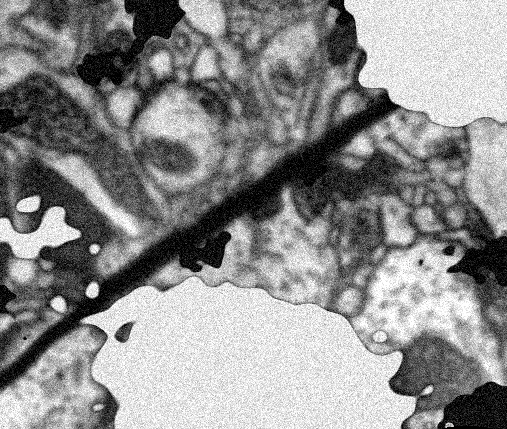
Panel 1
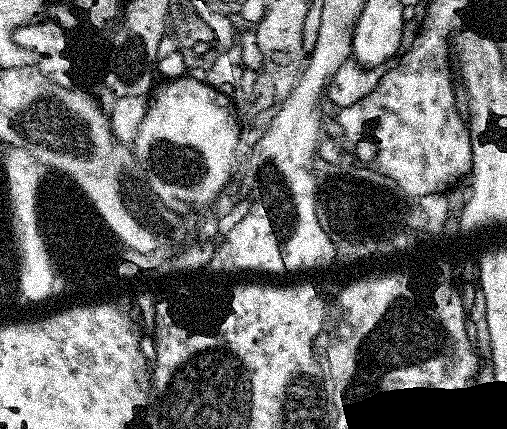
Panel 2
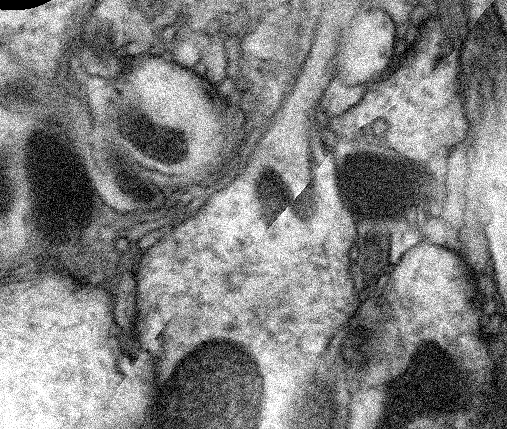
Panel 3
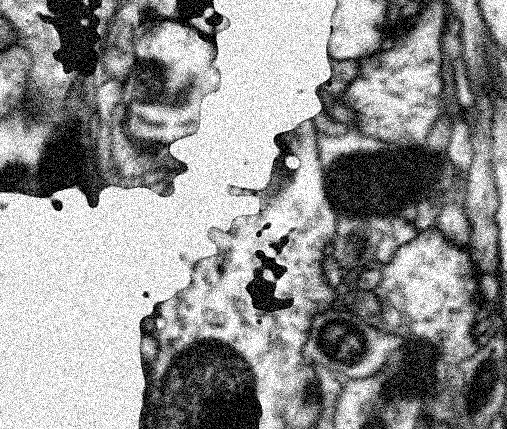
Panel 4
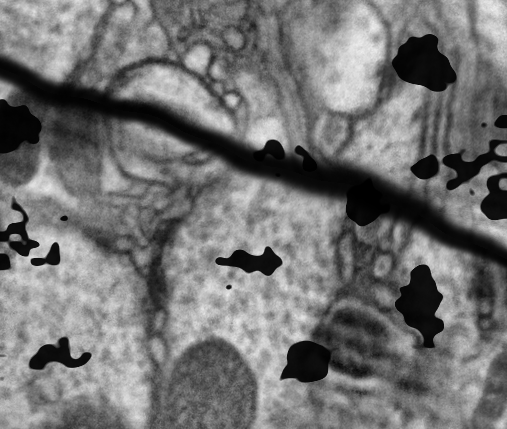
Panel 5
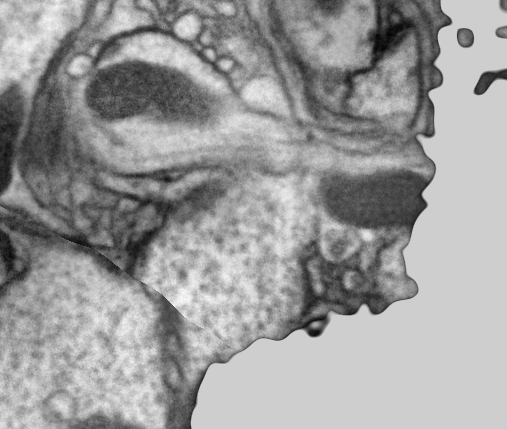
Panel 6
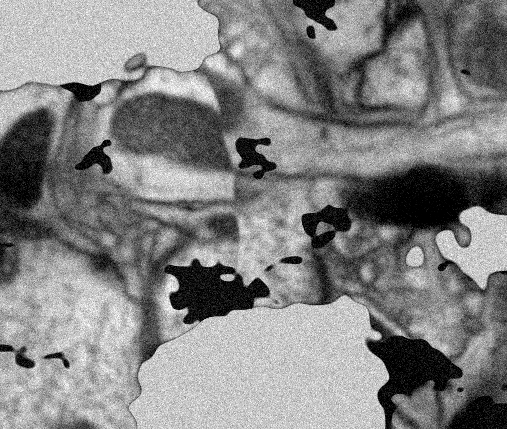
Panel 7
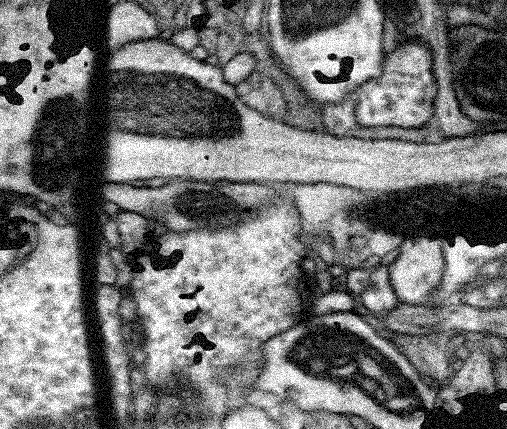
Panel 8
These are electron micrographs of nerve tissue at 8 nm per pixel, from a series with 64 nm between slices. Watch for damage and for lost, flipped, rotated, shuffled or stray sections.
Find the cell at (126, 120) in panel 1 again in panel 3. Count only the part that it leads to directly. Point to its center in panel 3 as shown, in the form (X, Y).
(99, 90)

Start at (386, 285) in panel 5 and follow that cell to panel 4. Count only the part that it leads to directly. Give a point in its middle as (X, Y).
(365, 304)

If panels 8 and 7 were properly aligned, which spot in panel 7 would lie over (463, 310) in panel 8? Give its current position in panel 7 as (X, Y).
(470, 295)

